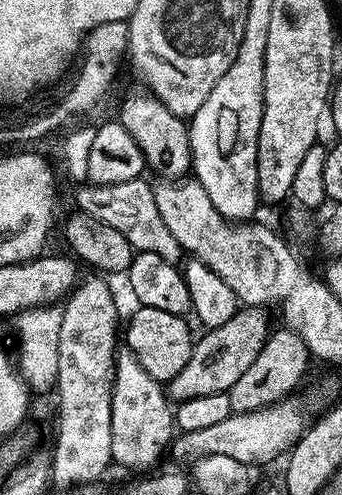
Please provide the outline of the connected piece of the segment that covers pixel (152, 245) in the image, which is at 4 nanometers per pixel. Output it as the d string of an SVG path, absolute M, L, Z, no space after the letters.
M140 178L119 181L113 185L94 183L78 186L76 210L91 213L91 217L99 217L99 221L107 221L107 225L111 225L111 229L119 229L119 233L123 233L123 237L127 237L134 252L159 253L159 257L163 257L163 261L180 264L183 252L179 241L175 241L175 237L171 237L167 225L163 225L163 217L159 217L159 208L155 205L153 187L145 182L144 178Z

